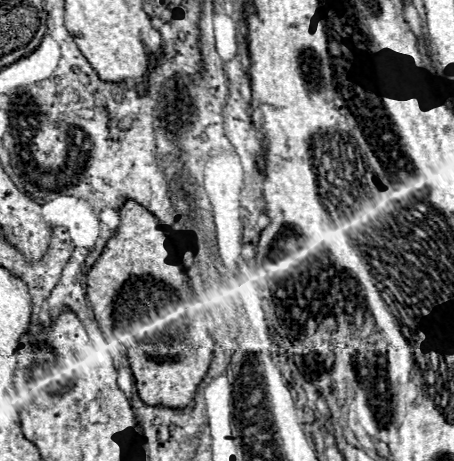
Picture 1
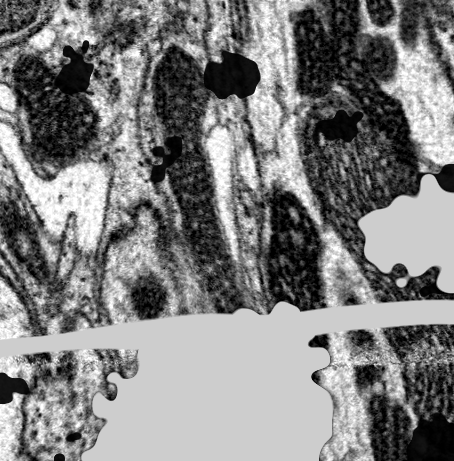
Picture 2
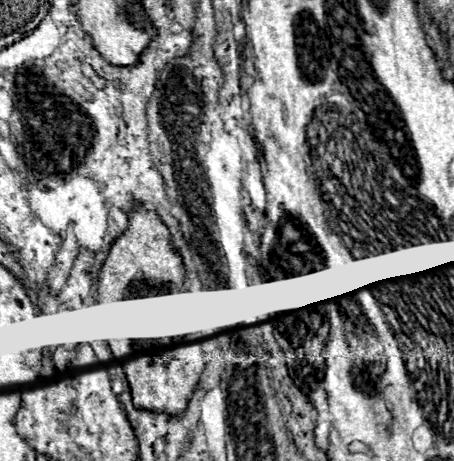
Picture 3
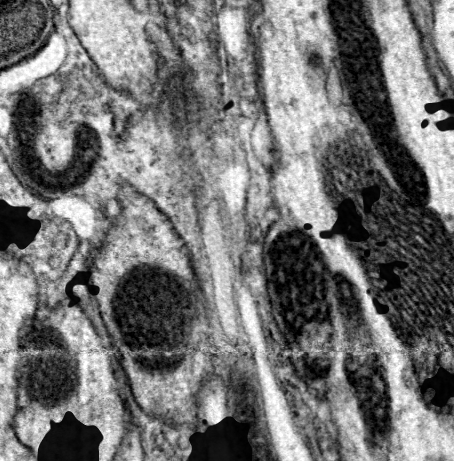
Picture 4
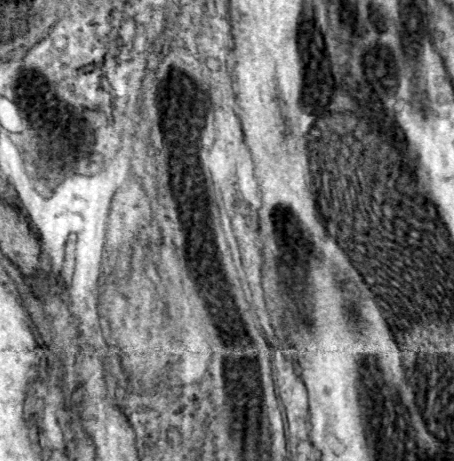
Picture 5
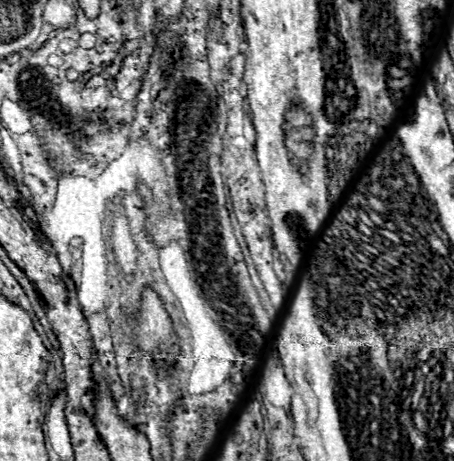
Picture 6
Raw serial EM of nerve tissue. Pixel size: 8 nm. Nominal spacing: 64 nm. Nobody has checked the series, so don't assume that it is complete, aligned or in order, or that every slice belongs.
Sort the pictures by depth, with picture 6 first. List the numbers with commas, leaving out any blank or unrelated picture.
6, 5, 2, 3, 1, 4

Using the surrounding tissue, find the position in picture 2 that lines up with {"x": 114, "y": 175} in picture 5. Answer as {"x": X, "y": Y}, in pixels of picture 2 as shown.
{"x": 113, "y": 159}

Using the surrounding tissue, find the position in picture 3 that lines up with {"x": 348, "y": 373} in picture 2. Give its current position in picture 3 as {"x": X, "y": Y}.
{"x": 348, "y": 364}

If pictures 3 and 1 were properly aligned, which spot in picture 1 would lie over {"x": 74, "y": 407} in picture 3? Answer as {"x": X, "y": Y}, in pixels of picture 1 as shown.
{"x": 80, "y": 405}

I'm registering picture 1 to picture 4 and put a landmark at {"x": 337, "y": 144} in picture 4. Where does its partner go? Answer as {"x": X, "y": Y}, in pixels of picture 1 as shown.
{"x": 332, "y": 147}

